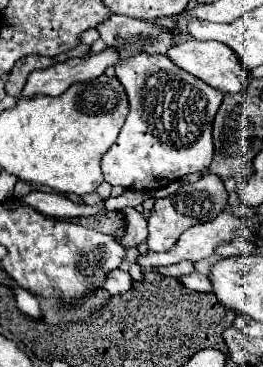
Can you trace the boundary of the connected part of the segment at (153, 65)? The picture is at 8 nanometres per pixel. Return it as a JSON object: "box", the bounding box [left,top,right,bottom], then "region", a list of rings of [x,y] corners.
{"box":[101,53,223,191],"region":[[[141,53],[127,61],[119,61],[119,65],[115,65],[115,75],[129,97],[131,111],[117,137],[117,143],[111,145],[109,151],[103,155],[101,169],[103,169],[105,181],[111,185],[119,185],[123,189],[153,191],[189,173],[207,169],[213,159],[211,125],[213,125],[215,113],[221,107],[223,91],[215,91],[213,87],[207,87],[207,83],[199,83],[199,79],[195,79],[193,75],[187,75],[187,71],[183,71],[181,67],[175,67],[175,63],[171,63],[167,55]]]}

